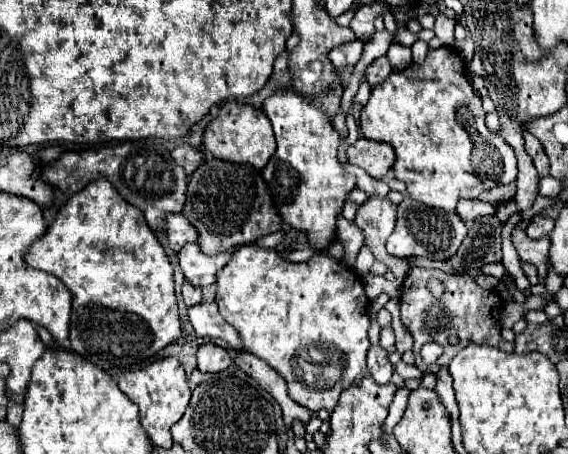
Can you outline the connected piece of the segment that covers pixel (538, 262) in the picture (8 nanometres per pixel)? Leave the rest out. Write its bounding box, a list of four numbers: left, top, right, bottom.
[511,229,549,279]

